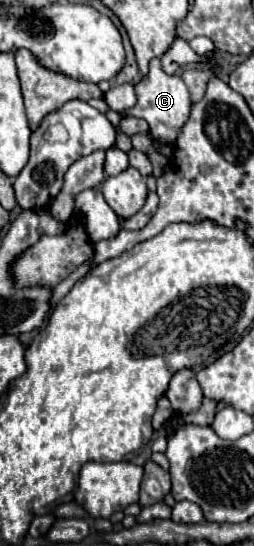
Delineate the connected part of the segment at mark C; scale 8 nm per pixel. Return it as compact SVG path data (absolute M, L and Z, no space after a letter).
M153 58L149 62L149 72L135 86L135 92L137 92L137 104L133 108L129 108L129 110L123 110L121 116L135 116L135 118L147 120L147 124L153 130L153 136L157 140L173 144L177 140L177 134L179 134L181 126L187 122L189 110L191 110L189 90L183 84L183 80L179 76L165 74L163 68L161 68L159 58Z

